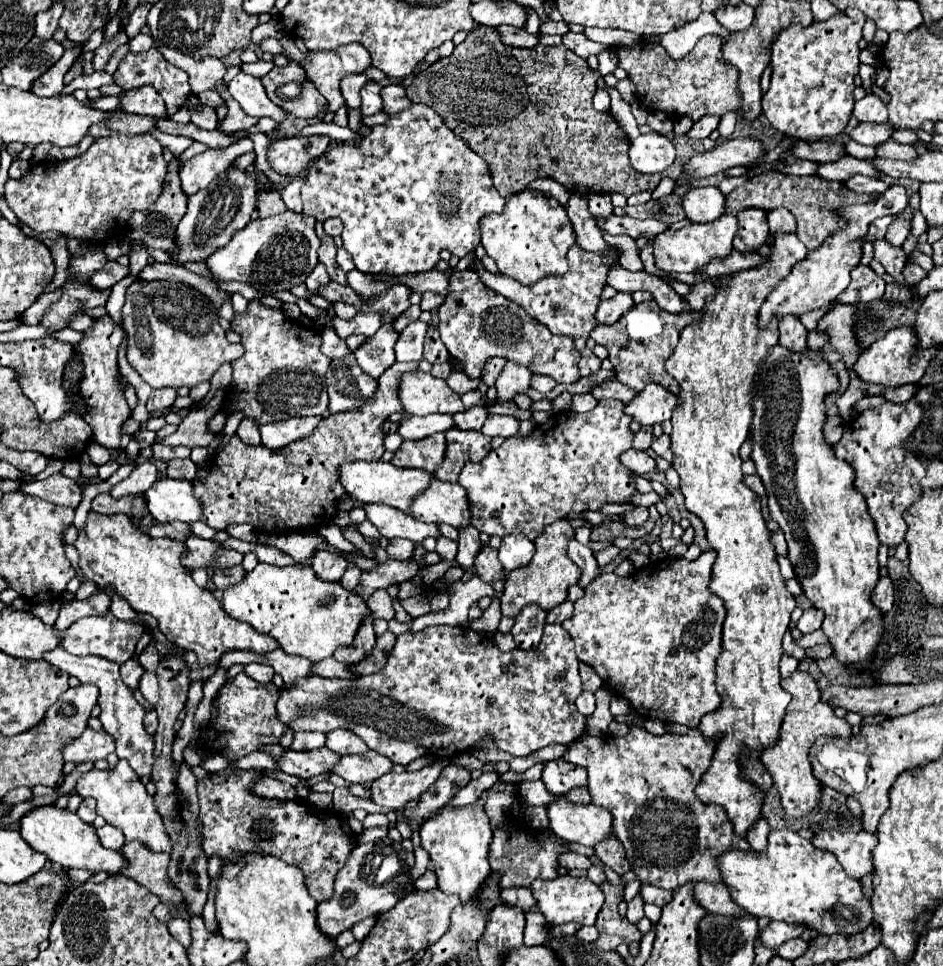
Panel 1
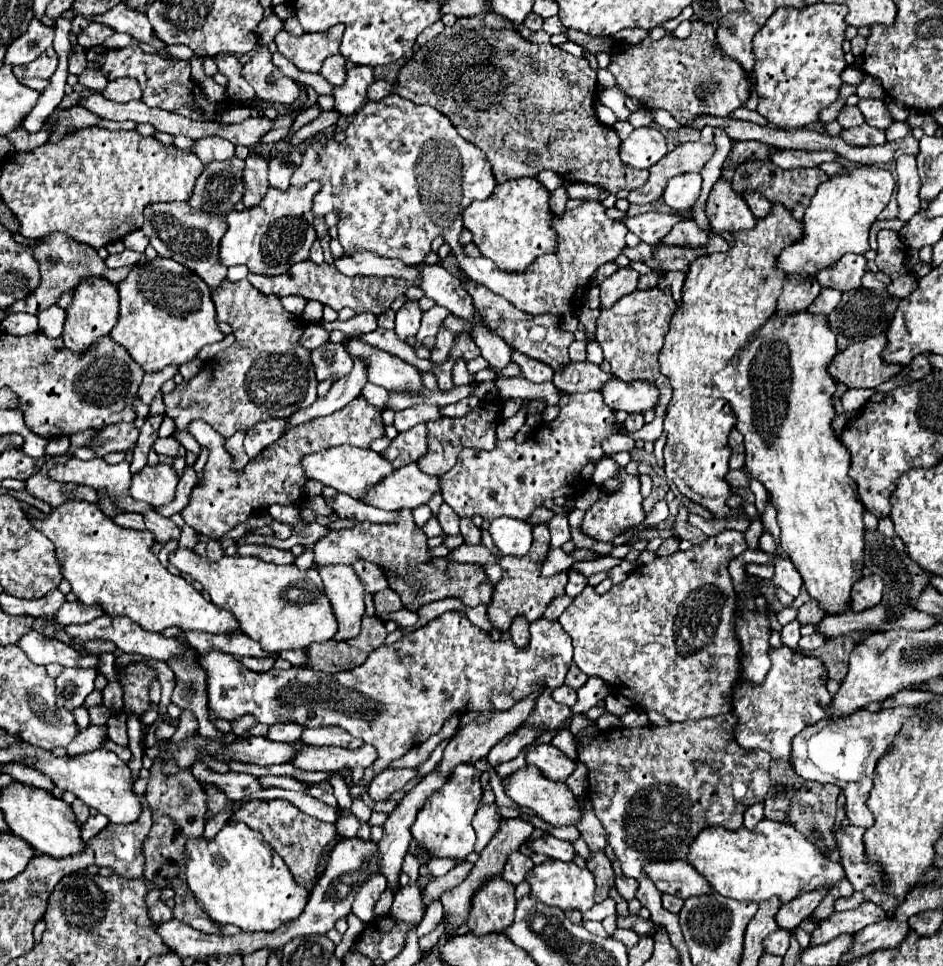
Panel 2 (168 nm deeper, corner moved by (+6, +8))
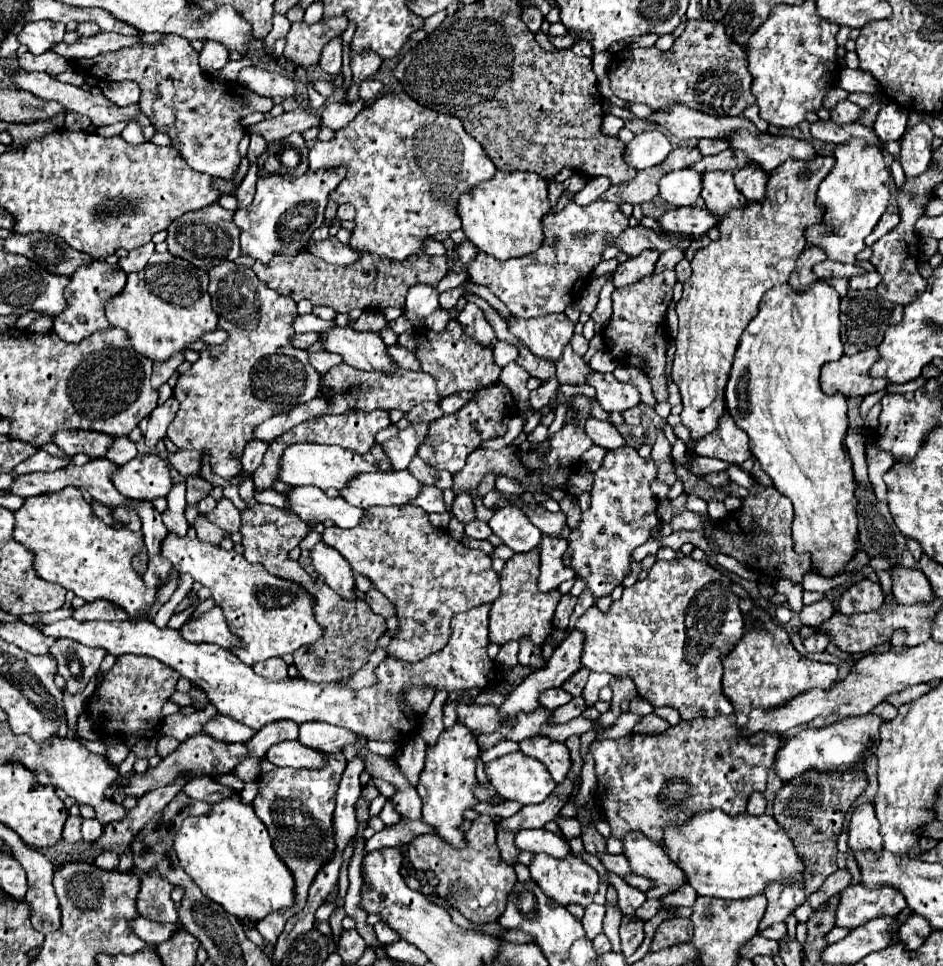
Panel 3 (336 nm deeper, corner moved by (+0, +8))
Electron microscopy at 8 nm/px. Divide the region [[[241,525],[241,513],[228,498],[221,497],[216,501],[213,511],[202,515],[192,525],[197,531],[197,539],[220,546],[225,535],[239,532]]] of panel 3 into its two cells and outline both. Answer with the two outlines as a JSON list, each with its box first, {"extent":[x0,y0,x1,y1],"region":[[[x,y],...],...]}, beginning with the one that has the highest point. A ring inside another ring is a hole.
[{"extent":[204,497,241,535],"region":[[[221,497],[217,500],[213,511],[204,514],[204,518],[224,530],[226,535],[239,532],[241,513],[228,498]]]},{"extent":[192,513,226,546],"region":[[[199,513],[192,526],[197,531],[197,539],[212,544],[212,546],[220,546],[221,541],[226,535],[224,530],[221,530],[215,524],[210,524],[201,513]]]}]

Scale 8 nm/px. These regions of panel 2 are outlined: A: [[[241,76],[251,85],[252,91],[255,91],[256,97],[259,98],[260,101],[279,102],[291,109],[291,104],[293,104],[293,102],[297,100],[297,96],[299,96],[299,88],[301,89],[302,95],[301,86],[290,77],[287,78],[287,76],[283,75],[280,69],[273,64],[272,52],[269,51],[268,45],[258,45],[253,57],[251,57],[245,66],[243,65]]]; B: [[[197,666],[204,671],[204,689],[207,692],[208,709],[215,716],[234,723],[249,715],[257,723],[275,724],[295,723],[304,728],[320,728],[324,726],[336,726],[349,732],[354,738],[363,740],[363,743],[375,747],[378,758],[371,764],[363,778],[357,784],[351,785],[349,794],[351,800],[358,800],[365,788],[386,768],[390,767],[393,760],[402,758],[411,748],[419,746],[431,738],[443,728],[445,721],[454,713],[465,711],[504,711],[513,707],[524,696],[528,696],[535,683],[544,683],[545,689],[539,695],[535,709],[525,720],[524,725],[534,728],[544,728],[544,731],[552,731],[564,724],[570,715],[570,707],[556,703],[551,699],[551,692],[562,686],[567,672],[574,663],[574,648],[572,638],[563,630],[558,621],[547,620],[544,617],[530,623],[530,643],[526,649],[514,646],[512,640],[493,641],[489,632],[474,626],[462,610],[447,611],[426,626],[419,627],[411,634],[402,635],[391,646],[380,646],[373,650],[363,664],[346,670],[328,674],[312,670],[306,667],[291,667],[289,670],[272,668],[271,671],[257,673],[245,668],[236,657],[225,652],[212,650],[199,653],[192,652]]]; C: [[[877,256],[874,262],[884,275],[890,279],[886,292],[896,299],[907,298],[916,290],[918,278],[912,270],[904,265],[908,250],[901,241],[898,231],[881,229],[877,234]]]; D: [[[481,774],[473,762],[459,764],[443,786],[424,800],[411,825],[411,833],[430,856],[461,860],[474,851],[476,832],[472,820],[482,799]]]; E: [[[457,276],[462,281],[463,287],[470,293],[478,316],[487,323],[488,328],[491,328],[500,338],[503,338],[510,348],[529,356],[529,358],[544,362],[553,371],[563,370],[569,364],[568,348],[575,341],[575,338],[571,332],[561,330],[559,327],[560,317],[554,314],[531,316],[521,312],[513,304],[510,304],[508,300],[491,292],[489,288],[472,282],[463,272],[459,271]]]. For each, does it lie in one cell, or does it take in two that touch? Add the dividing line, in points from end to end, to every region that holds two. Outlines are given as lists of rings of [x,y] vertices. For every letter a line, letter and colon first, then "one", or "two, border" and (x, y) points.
A: one
B: one
C: one
D: one
E: one

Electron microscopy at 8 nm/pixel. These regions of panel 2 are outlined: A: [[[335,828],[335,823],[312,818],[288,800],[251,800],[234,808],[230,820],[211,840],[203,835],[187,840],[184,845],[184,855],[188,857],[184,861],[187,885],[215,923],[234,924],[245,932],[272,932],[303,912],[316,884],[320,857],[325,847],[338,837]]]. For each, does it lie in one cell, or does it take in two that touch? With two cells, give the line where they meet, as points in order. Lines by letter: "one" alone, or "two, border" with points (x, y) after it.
A: two, border (230, 819), (243, 821), (251, 828), (256, 829), (284, 861), (292, 877), (309, 891)

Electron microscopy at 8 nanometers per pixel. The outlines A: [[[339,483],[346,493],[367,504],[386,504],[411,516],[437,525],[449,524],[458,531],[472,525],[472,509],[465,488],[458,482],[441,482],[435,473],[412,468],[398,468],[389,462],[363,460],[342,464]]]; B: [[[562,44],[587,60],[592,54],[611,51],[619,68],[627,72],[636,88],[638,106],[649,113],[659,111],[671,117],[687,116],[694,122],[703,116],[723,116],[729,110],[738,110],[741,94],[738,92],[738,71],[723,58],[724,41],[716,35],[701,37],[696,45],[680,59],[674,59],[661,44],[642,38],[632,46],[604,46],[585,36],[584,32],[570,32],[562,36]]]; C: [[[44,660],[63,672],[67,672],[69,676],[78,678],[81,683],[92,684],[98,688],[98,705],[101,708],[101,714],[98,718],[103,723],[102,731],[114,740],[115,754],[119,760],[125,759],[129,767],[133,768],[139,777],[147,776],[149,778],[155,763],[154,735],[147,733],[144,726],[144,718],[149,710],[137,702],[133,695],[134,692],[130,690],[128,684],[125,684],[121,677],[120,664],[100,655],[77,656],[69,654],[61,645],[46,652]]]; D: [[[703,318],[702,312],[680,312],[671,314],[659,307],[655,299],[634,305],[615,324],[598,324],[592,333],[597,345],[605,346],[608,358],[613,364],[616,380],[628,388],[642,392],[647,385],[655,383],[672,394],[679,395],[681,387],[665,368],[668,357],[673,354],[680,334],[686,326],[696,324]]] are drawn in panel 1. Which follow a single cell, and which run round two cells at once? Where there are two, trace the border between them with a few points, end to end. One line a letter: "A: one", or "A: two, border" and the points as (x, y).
A: two, border (434, 476), (429, 487), (413, 501), (408, 510), (409, 512)
B: one
C: one
D: one

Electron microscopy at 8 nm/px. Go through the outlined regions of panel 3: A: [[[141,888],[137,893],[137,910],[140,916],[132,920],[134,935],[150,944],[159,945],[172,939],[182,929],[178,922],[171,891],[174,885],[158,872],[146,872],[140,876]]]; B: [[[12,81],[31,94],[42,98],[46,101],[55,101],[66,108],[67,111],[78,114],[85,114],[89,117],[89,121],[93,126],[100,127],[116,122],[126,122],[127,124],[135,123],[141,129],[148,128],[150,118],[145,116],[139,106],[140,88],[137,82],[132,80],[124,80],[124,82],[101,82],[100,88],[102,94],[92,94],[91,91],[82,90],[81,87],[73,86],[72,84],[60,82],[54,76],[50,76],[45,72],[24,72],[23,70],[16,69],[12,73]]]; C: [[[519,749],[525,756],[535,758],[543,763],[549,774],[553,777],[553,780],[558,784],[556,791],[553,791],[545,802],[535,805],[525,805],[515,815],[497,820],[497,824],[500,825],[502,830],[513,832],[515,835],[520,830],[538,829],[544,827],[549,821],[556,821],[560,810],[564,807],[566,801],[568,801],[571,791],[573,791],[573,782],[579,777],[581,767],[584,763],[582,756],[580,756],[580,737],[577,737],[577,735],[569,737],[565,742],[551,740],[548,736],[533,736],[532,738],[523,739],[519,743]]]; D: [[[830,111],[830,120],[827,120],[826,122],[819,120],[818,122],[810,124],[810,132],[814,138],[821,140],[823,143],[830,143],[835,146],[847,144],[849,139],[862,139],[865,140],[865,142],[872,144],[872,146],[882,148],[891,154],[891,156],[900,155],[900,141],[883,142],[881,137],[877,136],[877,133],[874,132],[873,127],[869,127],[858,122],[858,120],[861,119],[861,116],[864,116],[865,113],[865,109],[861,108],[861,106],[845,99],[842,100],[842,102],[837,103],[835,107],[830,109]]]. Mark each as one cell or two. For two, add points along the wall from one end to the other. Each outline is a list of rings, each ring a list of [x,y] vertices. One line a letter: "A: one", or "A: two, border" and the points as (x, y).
A: two, border (140, 916), (143, 915), (159, 922), (177, 922)
B: two, border (102, 94), (118, 106), (128, 106), (135, 102), (137, 103)
C: two, border (564, 742), (569, 752), (571, 767), (566, 773), (565, 778), (558, 783)
D: two, border (830, 120), (832, 119), (837, 123), (857, 122)

